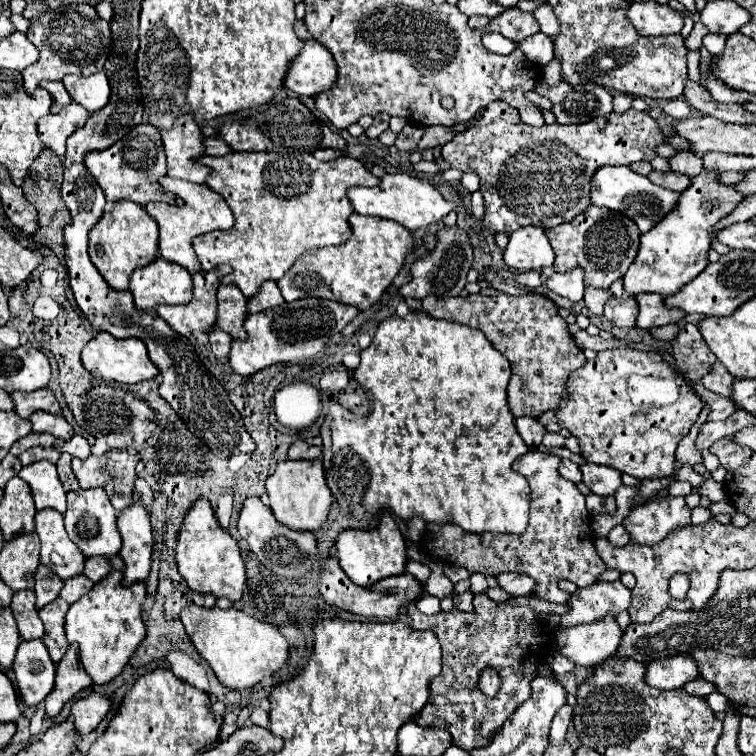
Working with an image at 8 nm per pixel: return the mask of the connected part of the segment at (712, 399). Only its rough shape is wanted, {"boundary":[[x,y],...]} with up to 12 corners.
{"boundary":[[691,384],[711,406],[709,420],[727,420],[735,410],[731,398],[707,392],[703,384]]}

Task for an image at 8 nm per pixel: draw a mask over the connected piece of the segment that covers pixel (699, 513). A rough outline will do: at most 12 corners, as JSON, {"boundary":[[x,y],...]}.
{"boundary":[[707,508],[691,510],[693,524],[707,524],[713,520]]}

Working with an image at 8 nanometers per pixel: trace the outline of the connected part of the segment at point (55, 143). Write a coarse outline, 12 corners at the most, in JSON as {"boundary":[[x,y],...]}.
{"boundary":[[71,102],[39,120],[39,138],[61,160],[89,112]]}

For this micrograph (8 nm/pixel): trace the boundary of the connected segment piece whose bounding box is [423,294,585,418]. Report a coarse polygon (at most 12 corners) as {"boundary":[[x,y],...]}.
{"boundary":[[537,294],[423,300],[511,362],[511,414],[557,410],[585,364]]}

